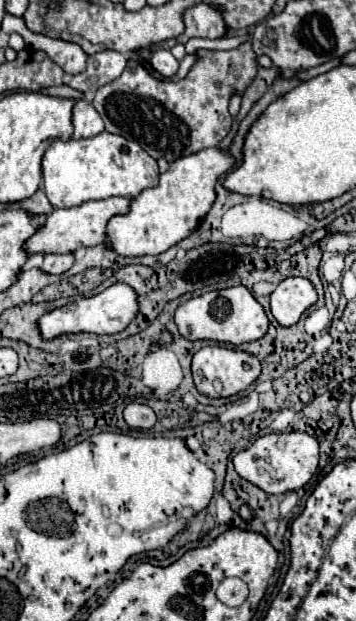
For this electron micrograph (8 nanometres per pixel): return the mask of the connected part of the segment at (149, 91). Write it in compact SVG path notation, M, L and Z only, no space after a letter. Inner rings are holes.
M245 43L231 51L197 51L197 55L199 55L197 63L181 81L159 81L141 63L129 61L121 77L111 81L109 85L103 85L95 93L93 105L101 115L101 119L105 121L105 131L137 141L153 159L165 157L167 161L175 161L201 149L217 147L217 143L229 133L233 123L233 117L229 115L227 109L231 91L243 93L245 87L253 81L257 73L257 55L253 53L251 43Z

